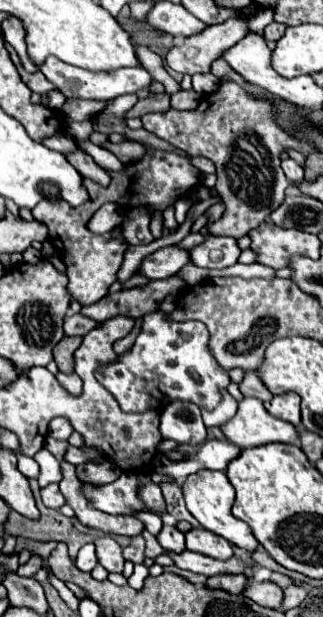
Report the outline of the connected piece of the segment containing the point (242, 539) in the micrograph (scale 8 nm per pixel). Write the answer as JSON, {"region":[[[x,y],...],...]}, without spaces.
{"region":[[[198,470],[196,474],[190,474],[186,478],[186,482],[182,484],[182,494],[186,500],[186,508],[190,510],[190,514],[210,532],[226,538],[228,542],[252,552],[258,546],[258,540],[254,540],[250,528],[246,528],[246,524],[242,524],[240,520],[234,520],[230,508],[234,502],[234,488],[228,480],[228,476],[222,470]]]}

